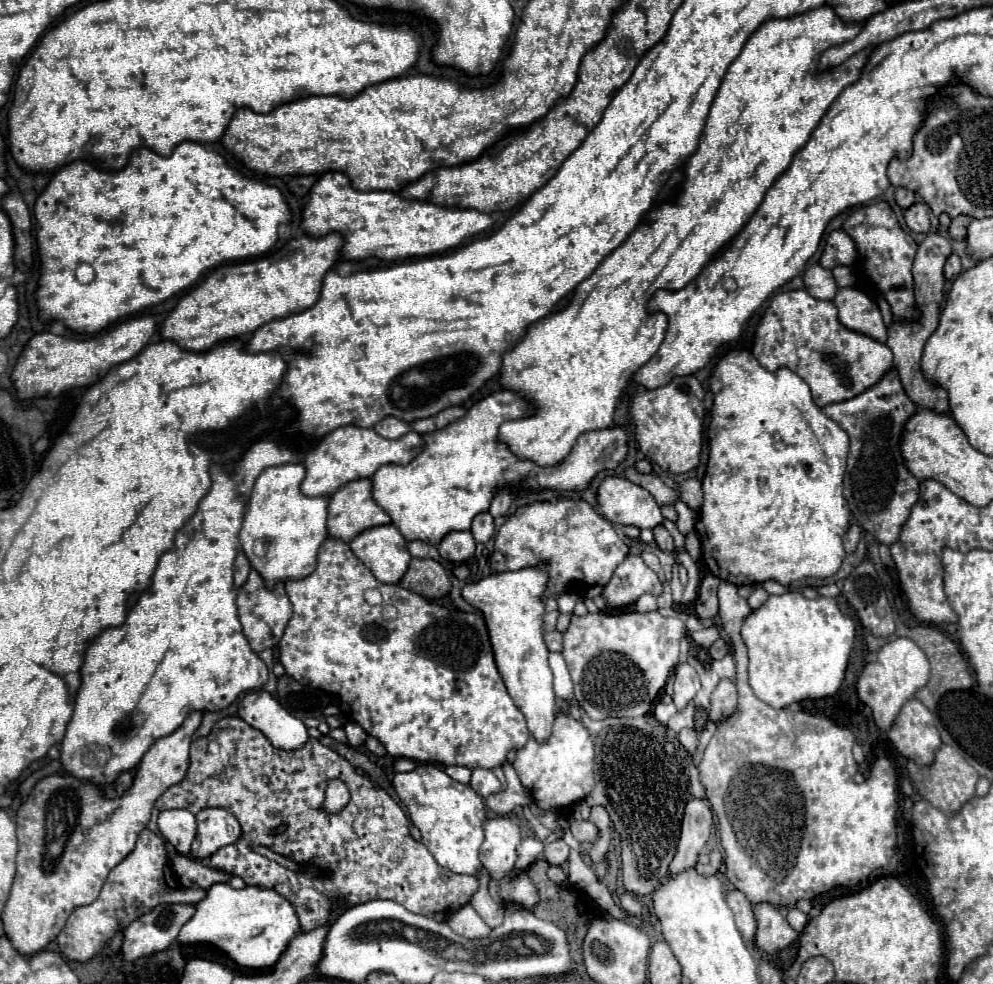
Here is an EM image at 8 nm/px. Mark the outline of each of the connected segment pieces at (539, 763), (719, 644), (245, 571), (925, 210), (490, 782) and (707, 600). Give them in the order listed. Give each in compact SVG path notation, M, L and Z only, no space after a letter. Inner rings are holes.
M559 712L555 718L553 734L545 744L537 744L533 738L517 752L513 768L521 778L523 786L531 792L533 800L543 808L559 808L567 810L571 804L583 800L595 788L595 774L593 774L593 740L587 728L573 720L571 716Z
M719 638L719 640L709 648L709 654L711 654L715 660L723 658L723 656L729 654L729 652L731 652L731 644L729 644L725 638Z
M241 552L237 556L237 560L235 560L235 586L237 588L241 588L245 584L247 576L249 576L249 570L251 570L251 564L249 564L247 556Z
M915 202L905 210L905 222L917 234L929 232L929 206L923 202Z
M475 768L475 770L473 770L473 776L471 776L471 788L473 788L479 796L487 798L487 796L499 792L499 790L501 790L501 784L499 784L497 776L495 776L491 770Z
M707 574L703 580L701 580L701 586L699 586L699 594L697 594L697 600L695 600L695 614L701 618L701 620L707 620L707 618L715 618L717 612L719 612L719 602L717 602L717 586L719 586L719 578L713 576L713 574Z

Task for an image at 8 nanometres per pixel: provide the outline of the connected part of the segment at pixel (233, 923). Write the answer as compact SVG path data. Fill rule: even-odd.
M213 884L213 888L209 888L205 900L201 900L197 904L197 912L193 914L193 918L181 928L177 942L179 944L213 944L213 946L221 948L223 952L227 952L241 966L269 968L279 960L279 956L287 948L289 940L297 934L299 934L299 924L297 924L293 906L277 892L261 890L255 886L247 886L245 890L235 890L229 884Z

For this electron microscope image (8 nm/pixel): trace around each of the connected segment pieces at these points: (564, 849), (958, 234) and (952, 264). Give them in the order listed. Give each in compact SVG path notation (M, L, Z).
M555 840L547 844L543 850L543 858L555 866L561 866L563 862L567 862L567 856L569 856L569 846L563 840Z
M955 216L949 224L949 236L953 240L965 240L967 236L967 226L969 226L971 218L969 216Z
M953 252L953 254L947 258L947 264L945 264L945 278L947 278L947 280L953 280L959 272L961 272L961 260L959 260L959 256Z

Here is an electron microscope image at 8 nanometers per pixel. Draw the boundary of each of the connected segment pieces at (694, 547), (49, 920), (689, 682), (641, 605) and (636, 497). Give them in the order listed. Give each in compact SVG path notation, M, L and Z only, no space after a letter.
M691 532L691 534L687 536L685 548L687 548L689 556L691 556L695 562L699 562L699 558L701 558L701 542L699 542L699 536L697 536L695 532Z
M193 712L173 734L157 740L141 758L135 770L135 782L121 798L109 800L101 796L97 786L85 780L77 780L69 774L45 776L43 780L35 784L25 804L21 804L21 808L17 810L17 838L19 838L17 874L15 874L5 910L1 914L5 936L9 938L9 942L19 954L31 956L31 954L41 952L49 942L57 938L57 934L65 926L65 920L77 906L85 906L97 900L101 886L107 880L107 874L135 848L135 840L139 832L147 826L151 818L155 800L169 786L183 780L189 768L191 736L201 726L201 718L203 718L203 712Z
M681 664L675 668L675 692L673 702L677 706L677 712L683 712L688 705L693 704L693 699L699 688L699 678L695 668L689 664Z
M643 594L637 602L635 602L635 608L639 610L639 612L653 612L653 610L657 610L657 600L655 600L655 596L653 594Z
M607 476L597 490L597 504L603 518L613 524L655 528L663 514L653 496L621 476Z

